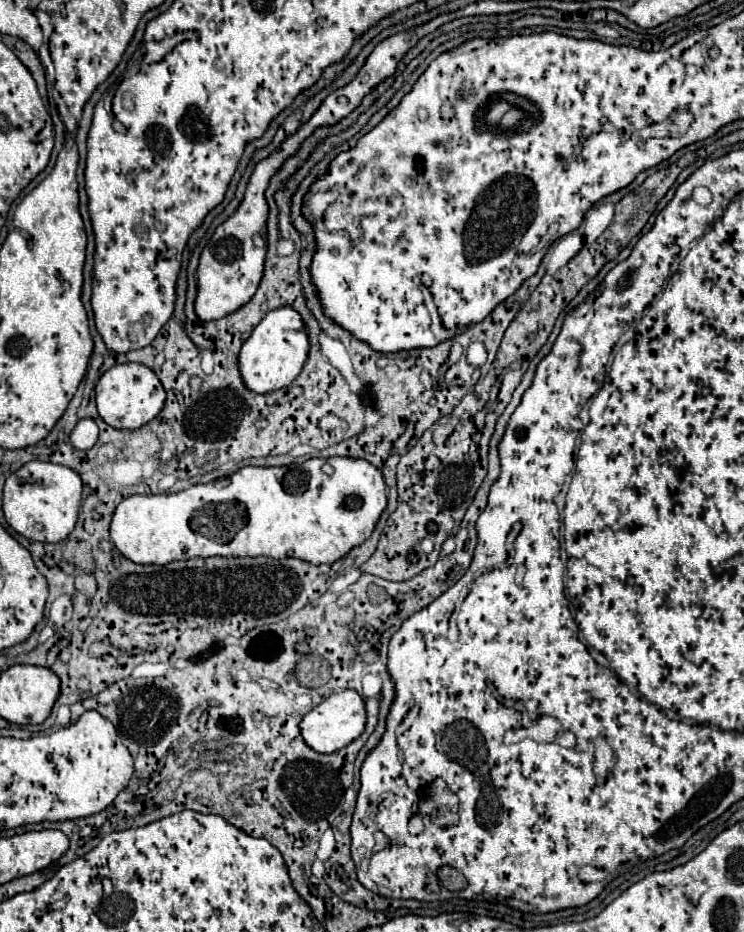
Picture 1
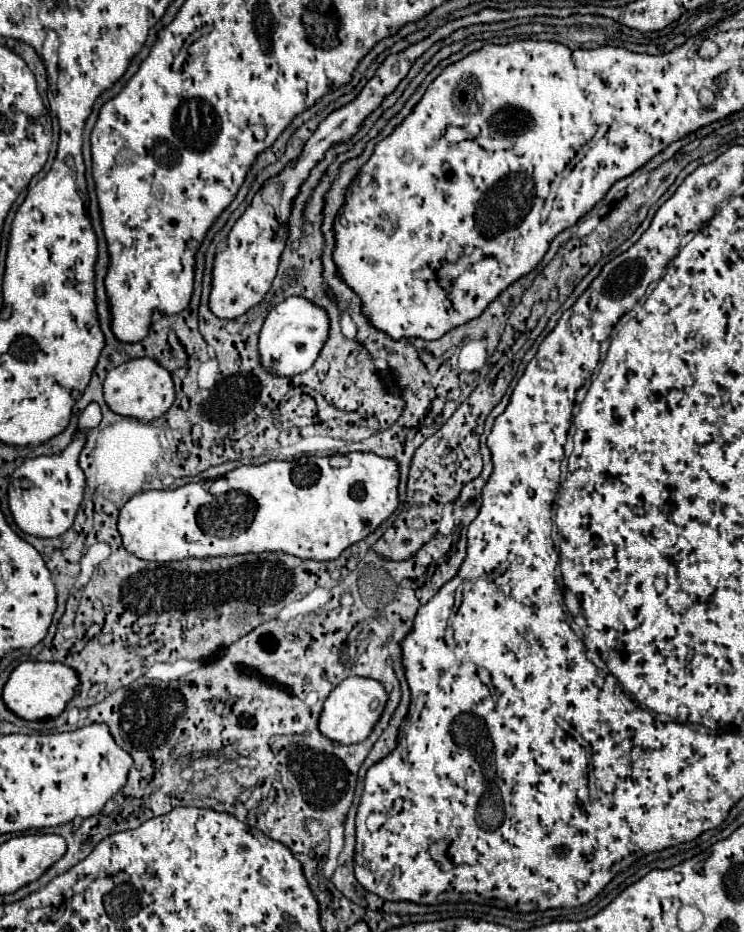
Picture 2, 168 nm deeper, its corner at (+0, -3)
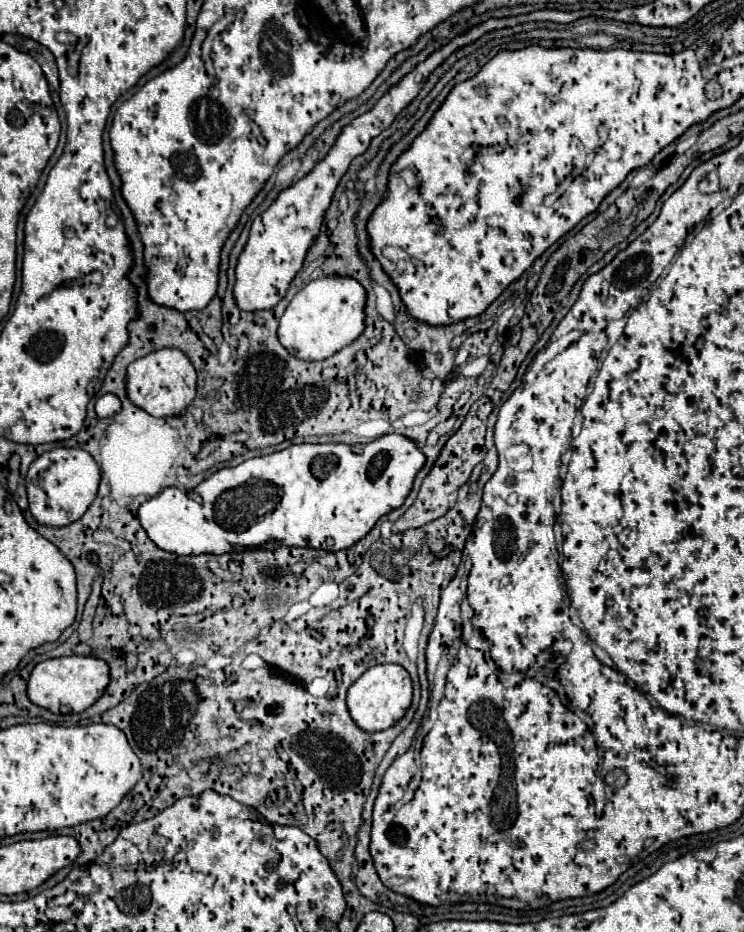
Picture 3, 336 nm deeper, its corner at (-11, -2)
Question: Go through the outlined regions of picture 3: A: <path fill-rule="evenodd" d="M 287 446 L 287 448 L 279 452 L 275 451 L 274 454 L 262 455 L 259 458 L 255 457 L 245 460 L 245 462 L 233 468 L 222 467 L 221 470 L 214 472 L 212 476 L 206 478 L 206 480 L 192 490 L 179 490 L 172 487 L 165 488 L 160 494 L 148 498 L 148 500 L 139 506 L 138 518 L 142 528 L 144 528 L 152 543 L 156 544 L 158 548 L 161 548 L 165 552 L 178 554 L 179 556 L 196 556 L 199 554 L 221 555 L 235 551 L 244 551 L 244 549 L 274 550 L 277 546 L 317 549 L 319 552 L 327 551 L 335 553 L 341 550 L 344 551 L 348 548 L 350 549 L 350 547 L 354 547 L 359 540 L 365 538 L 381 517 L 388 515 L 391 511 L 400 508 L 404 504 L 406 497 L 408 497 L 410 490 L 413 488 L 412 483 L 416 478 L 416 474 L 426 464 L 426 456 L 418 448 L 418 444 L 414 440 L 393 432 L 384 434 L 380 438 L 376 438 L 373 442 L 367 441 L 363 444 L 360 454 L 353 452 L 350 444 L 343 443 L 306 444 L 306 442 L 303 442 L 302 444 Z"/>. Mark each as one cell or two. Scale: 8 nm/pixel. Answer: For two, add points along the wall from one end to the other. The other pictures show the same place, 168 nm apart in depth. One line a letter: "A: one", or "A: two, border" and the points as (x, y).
A: one

